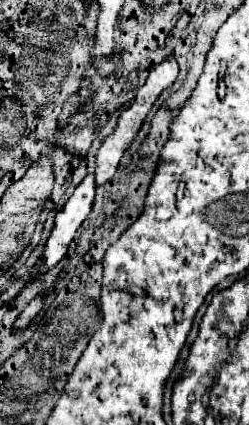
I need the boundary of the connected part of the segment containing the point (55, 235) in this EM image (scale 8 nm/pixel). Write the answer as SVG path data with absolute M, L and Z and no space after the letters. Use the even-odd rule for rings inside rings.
M85 176L83 182L75 188L73 196L65 202L65 206L55 216L55 224L45 244L45 252L41 256L43 264L37 270L37 276L43 276L67 254L67 248L75 238L77 228L91 212L93 196L95 196L95 176Z

